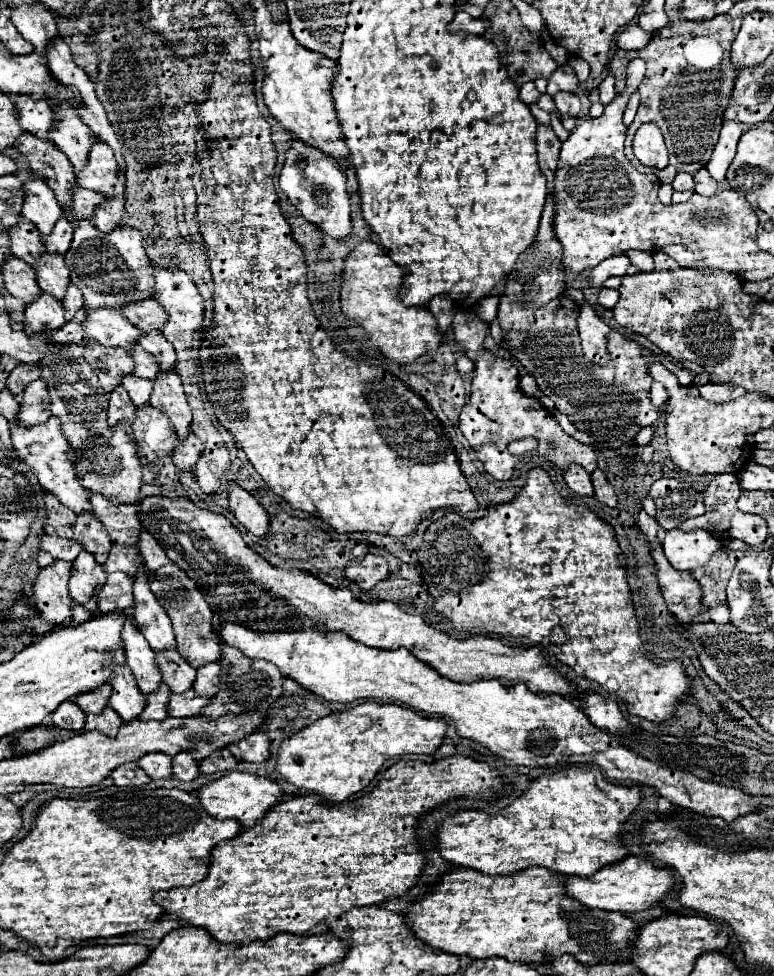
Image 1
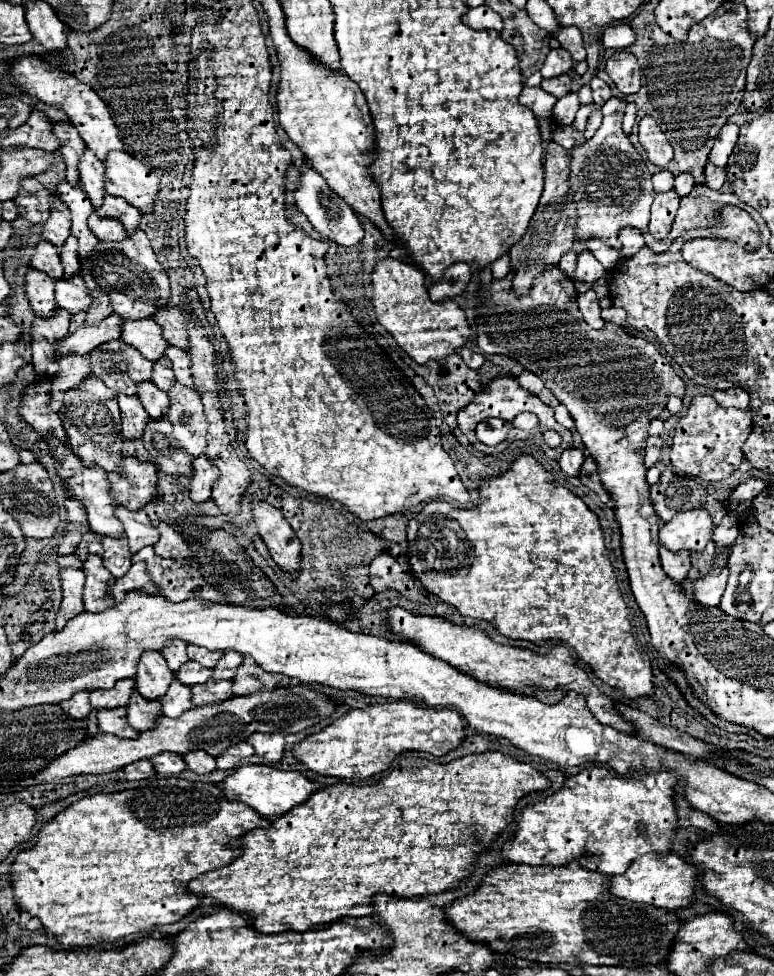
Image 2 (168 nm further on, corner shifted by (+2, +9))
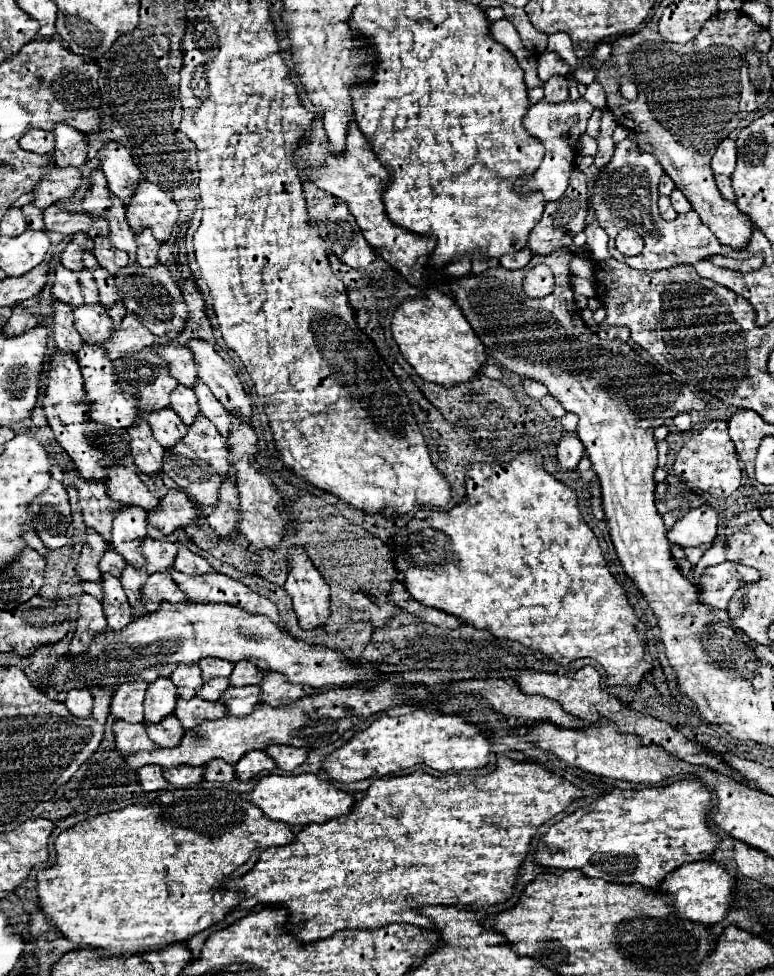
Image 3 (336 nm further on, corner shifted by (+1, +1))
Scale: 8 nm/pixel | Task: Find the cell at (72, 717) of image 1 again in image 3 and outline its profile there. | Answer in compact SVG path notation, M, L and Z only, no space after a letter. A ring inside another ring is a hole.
M71 690L65 698L65 706L67 710L77 716L77 718L87 718L91 716L91 708L93 708L93 696L87 690Z

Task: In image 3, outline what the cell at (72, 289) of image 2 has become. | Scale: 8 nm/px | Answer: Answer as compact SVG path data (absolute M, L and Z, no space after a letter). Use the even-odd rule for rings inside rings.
M101 304L73 306L75 328L89 344L101 344L111 334L111 318Z

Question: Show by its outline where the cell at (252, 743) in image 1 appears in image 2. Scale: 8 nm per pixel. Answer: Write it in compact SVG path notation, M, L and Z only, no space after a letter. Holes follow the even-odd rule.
M252 734L246 742L254 746L258 756L266 758L272 764L280 762L282 756L284 756L286 740L284 740L282 734Z

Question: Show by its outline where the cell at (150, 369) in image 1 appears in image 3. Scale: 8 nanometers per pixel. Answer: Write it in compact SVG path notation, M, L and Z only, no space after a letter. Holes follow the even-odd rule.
M179 384L171 392L171 408L181 416L181 420L185 424L191 424L193 418L199 414L199 406L197 406L197 398L195 398L193 390L185 388L183 384Z

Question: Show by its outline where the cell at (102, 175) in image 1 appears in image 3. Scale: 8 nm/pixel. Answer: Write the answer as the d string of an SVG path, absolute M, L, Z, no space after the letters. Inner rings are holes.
M141 180L125 206L125 216L133 232L149 228L159 242L165 242L171 236L179 210L165 190L153 182Z

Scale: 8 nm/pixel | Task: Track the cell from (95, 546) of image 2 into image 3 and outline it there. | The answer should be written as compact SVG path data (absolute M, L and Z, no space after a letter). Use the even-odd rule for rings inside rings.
M107 548L107 550L103 552L101 560L99 560L99 570L101 570L101 572L111 572L113 576L119 576L119 568L123 568L123 564L125 564L123 556L119 556L119 554L115 554L111 548Z

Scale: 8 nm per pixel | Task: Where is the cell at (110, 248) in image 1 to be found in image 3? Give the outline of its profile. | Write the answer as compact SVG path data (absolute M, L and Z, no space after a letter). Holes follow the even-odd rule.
M129 264L121 268L121 272L115 276L119 284L119 292L125 298L125 308L129 314L135 314L141 324L145 324L155 336L171 334L171 338L183 330L183 324L187 320L187 304L181 296L181 290L177 288L175 280L171 278L171 272L167 266L157 264L153 268L143 268L139 264Z

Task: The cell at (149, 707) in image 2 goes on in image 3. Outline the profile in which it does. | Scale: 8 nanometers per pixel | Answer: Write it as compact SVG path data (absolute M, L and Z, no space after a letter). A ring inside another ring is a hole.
M167 716L157 724L153 722L143 722L143 724L147 730L147 736L157 746L173 748L173 744L179 744L179 736L183 736L183 726L179 724L179 720L175 720L175 716Z

